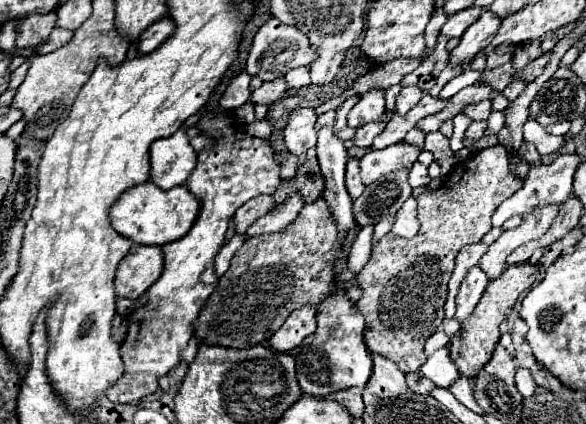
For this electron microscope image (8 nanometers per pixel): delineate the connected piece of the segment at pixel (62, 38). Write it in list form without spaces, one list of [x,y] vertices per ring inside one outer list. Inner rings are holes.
[[[56,27],[56,29],[52,29],[52,33],[48,35],[48,39],[38,45],[36,53],[38,53],[38,55],[48,55],[48,53],[60,49],[60,47],[62,47],[64,43],[68,43],[70,39],[72,39],[72,31],[66,31],[66,29]]]

